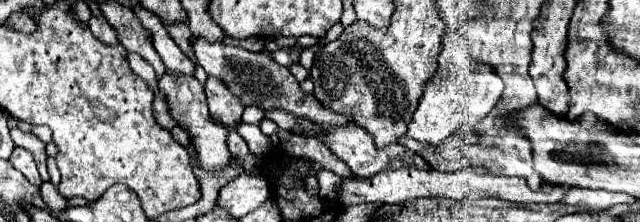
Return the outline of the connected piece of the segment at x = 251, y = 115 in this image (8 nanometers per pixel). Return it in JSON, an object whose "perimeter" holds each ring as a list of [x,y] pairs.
{"perimeter":[[[247,106],[247,108],[245,108],[245,112],[243,112],[243,118],[241,118],[241,122],[259,124],[263,116],[265,116],[265,112],[263,112],[259,106]]]}

